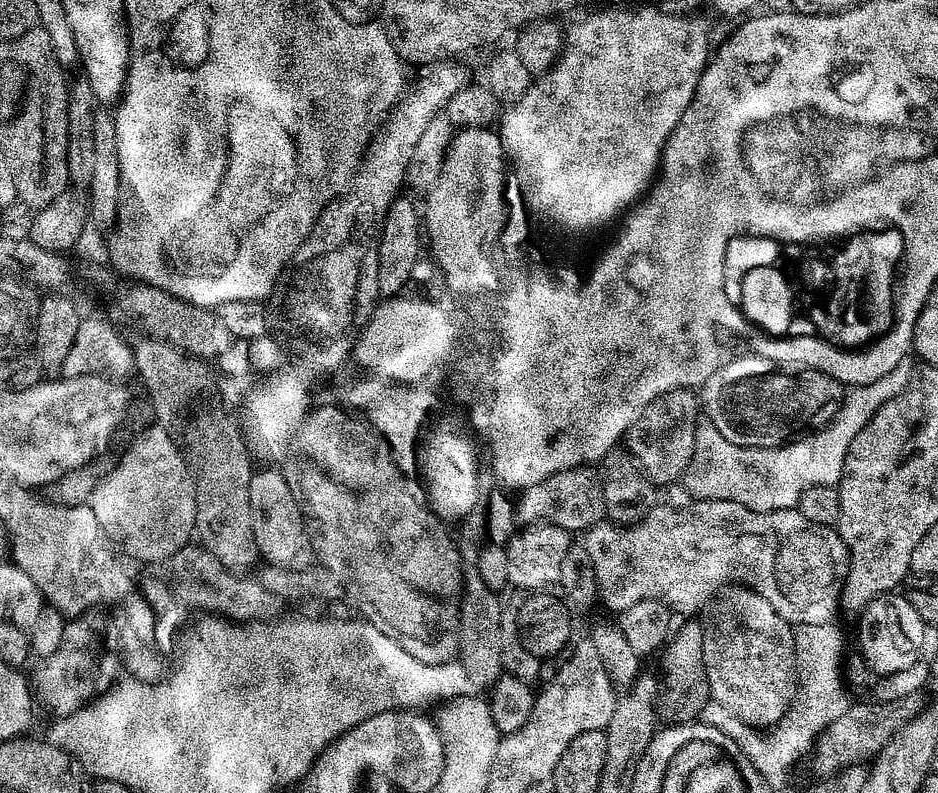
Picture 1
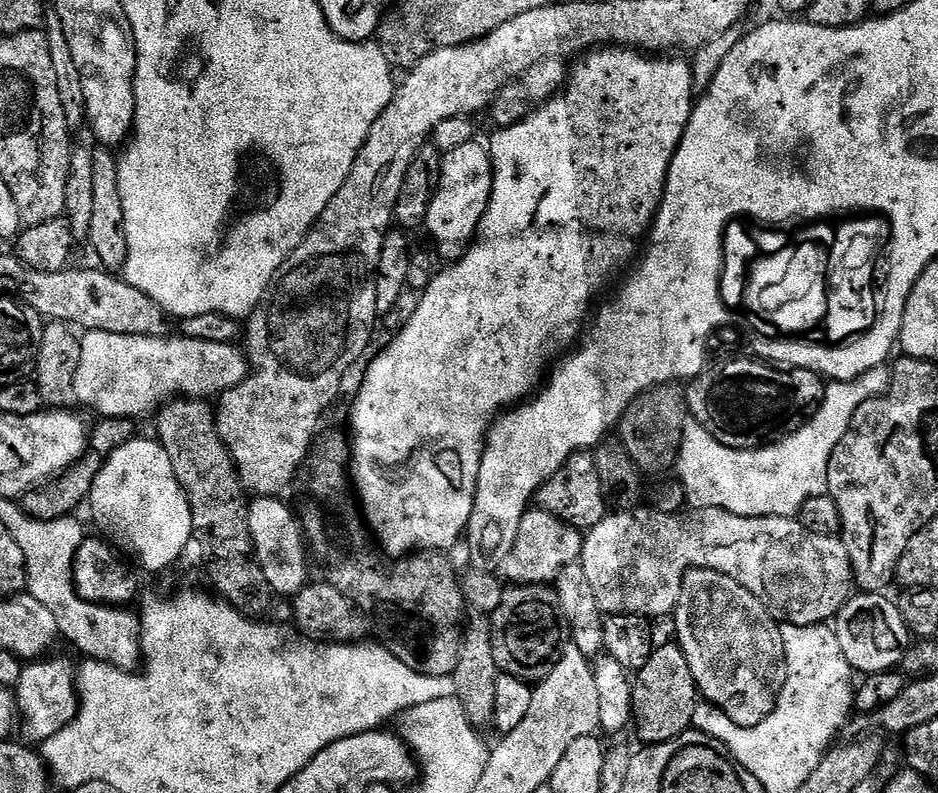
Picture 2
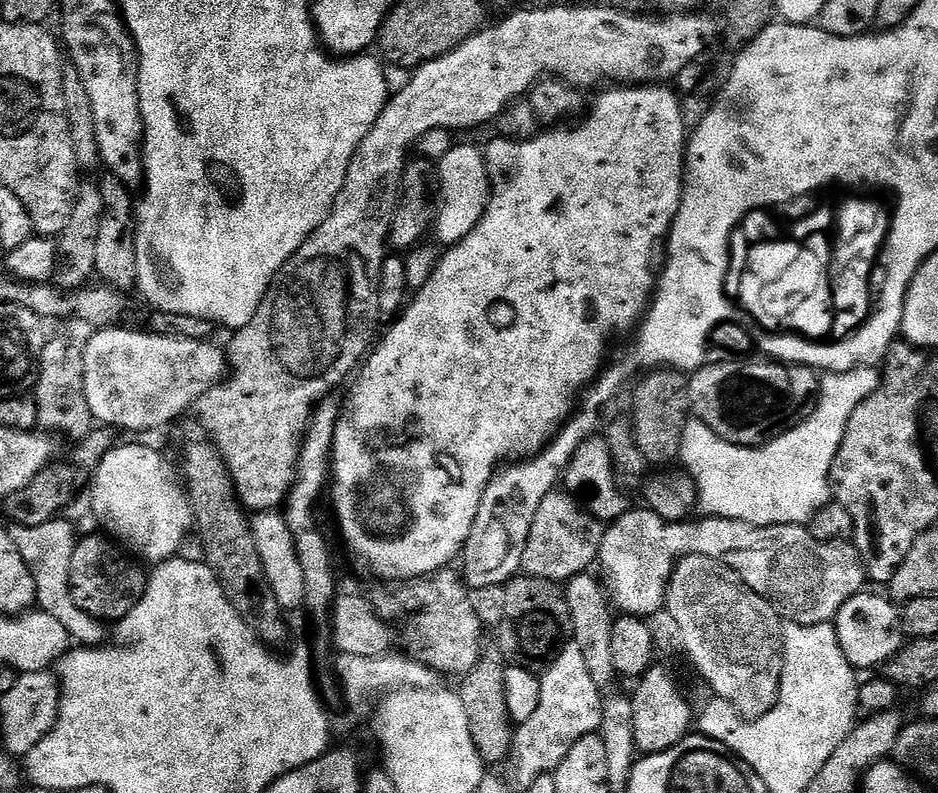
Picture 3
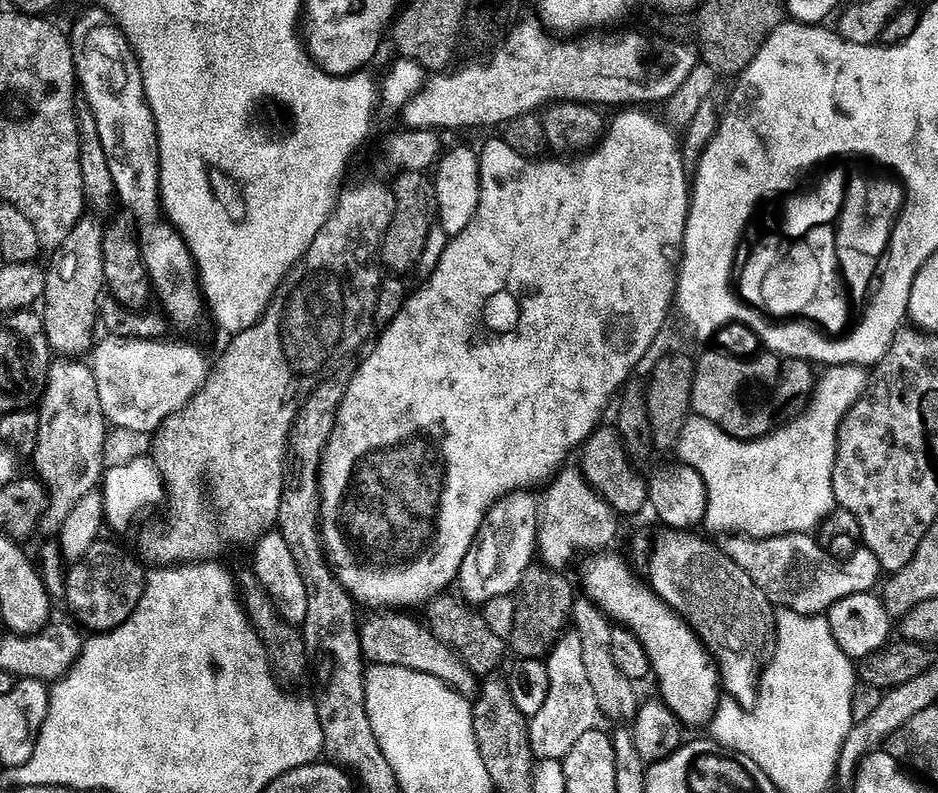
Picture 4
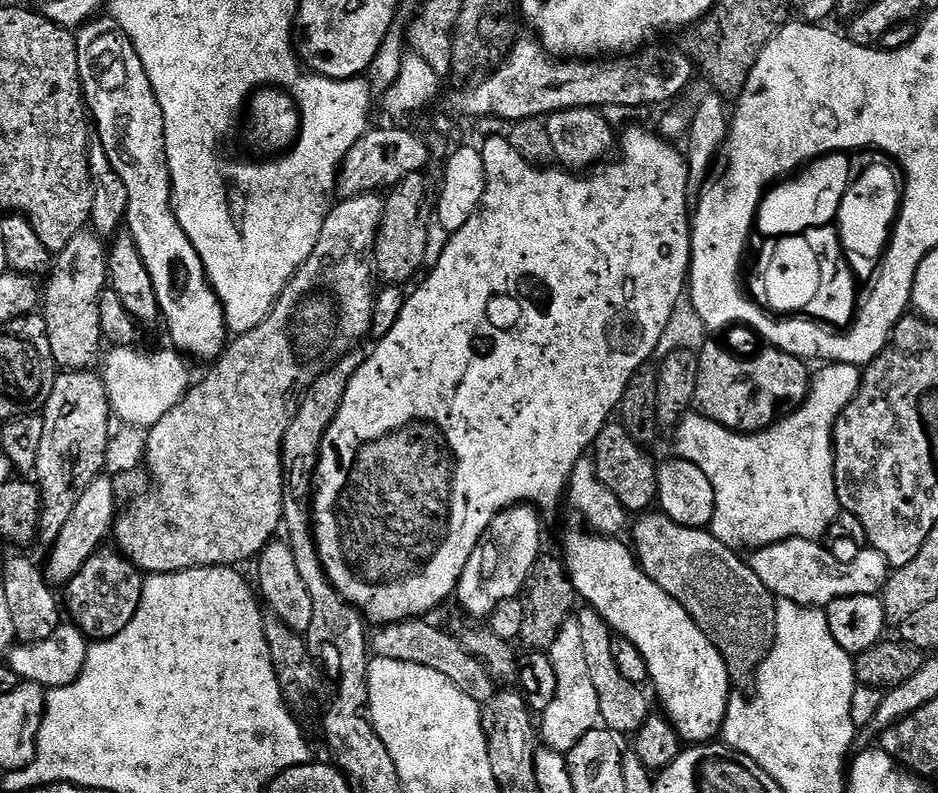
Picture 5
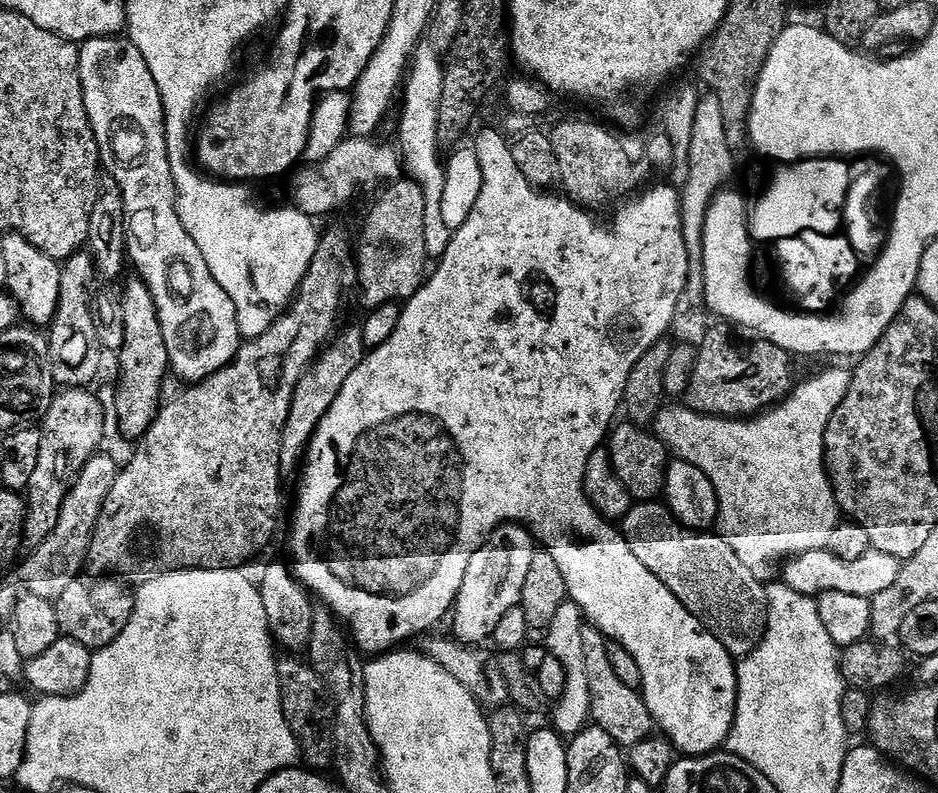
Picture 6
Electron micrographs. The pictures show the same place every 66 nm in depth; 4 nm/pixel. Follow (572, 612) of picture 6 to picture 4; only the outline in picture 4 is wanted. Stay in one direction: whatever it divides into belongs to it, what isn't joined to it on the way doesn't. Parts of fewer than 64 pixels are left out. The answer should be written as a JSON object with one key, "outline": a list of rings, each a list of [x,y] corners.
{"outline":[[[575,630],[565,632],[564,637],[553,646],[546,657],[549,670],[549,697],[542,710],[531,717],[528,726],[528,741],[532,744],[532,755],[537,761],[563,761],[574,750],[582,734],[597,731],[602,713],[594,686],[586,674],[585,661],[582,658],[582,641]]]}

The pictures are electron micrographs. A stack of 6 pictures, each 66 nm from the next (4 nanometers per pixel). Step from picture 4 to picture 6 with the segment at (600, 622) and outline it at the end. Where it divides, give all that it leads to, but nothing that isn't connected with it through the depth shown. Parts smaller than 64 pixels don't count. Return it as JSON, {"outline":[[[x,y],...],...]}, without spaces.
{"outline":[[[589,624],[582,628],[582,656],[586,669],[586,682],[590,682],[591,719],[595,727],[606,730],[610,738],[621,749],[627,750],[638,746],[638,742],[653,735],[654,725],[650,710],[646,710],[643,695],[637,689],[625,686],[611,669],[608,652],[608,640],[599,630]]]}

